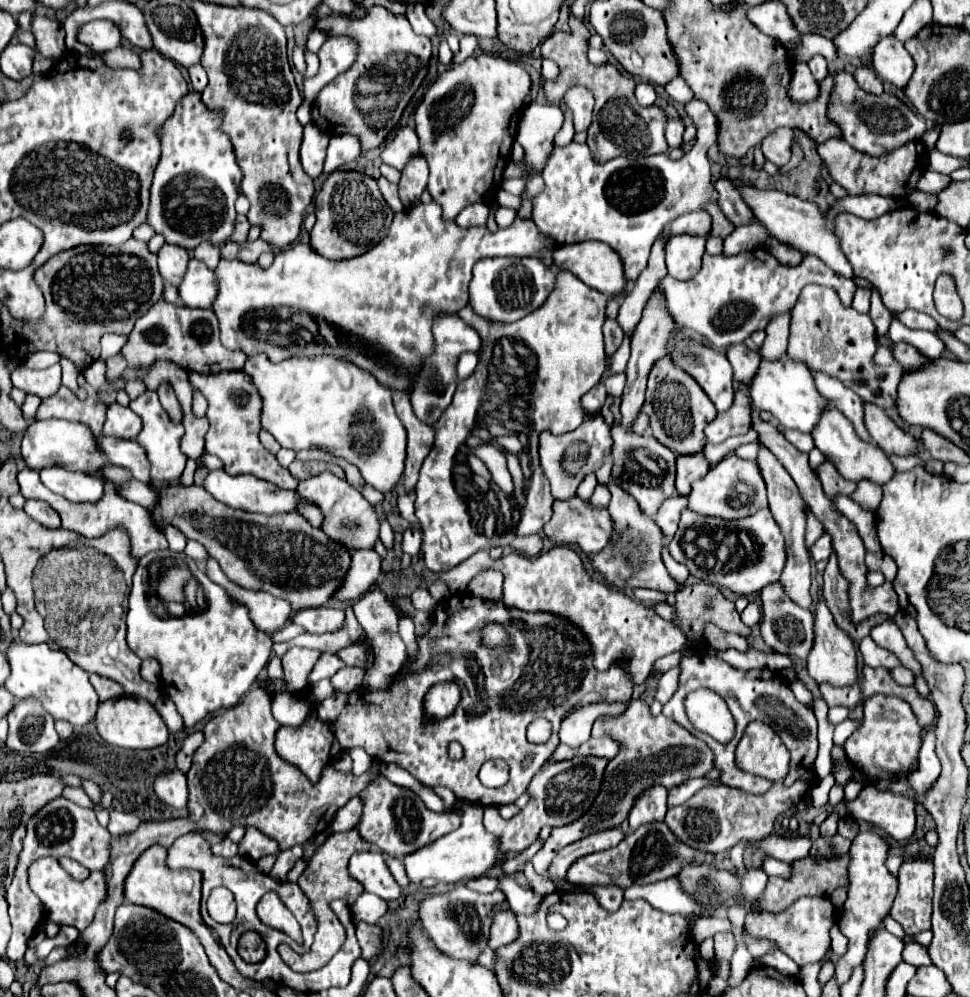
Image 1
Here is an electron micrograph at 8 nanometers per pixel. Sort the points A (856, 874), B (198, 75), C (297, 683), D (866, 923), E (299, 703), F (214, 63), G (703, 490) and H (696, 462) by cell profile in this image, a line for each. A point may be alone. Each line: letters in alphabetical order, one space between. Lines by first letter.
A D
B
C
E
F
G
H

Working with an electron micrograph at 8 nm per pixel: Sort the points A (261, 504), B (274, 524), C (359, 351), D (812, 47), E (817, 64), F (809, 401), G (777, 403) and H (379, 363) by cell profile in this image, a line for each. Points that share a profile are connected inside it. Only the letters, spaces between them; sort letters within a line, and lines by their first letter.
A
B
C H
D
E
F G

